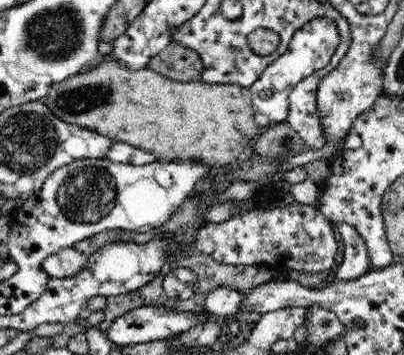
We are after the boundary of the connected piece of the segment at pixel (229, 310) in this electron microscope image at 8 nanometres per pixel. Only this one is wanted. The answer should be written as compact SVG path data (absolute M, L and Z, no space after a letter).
M226 285L214 287L206 296L205 310L224 317L226 324L235 327L238 326L238 322L233 317L239 313L242 298L241 292L232 287Z

